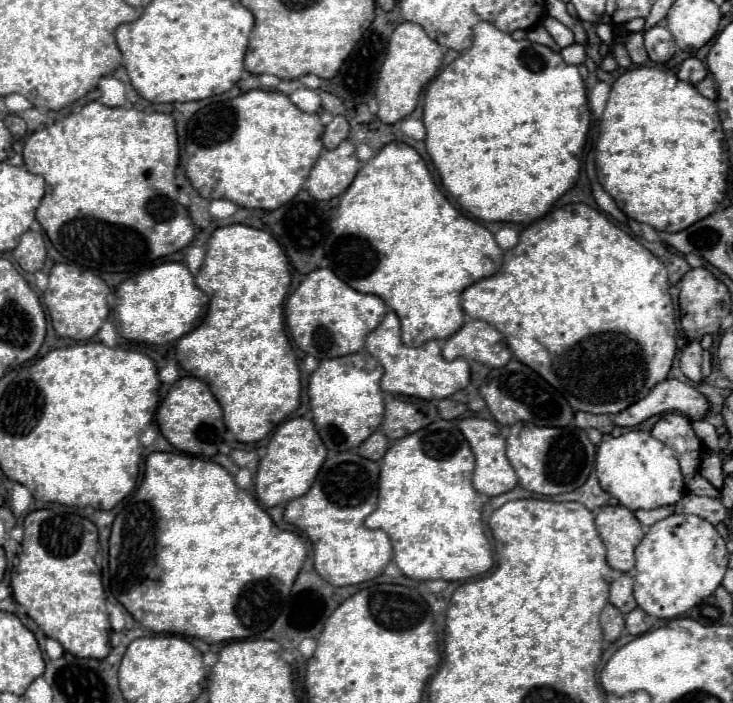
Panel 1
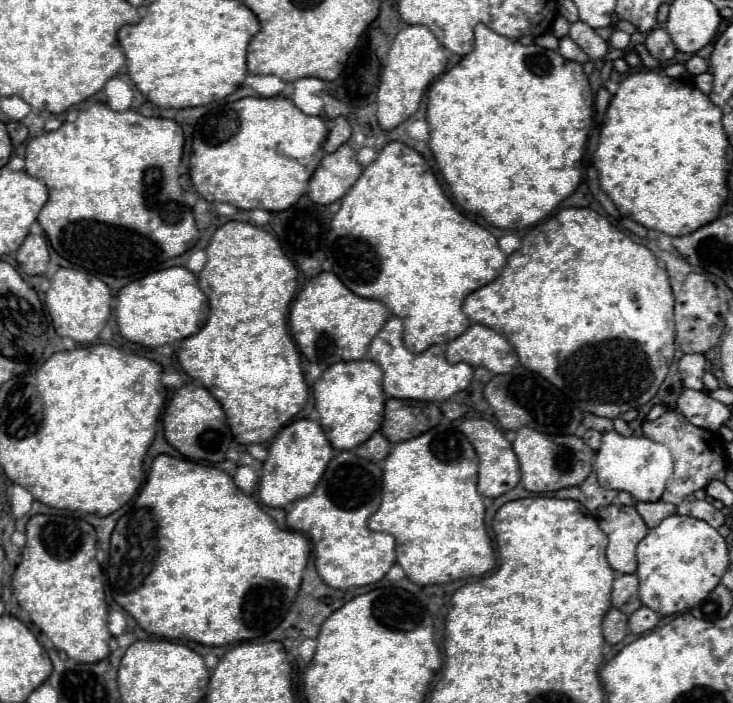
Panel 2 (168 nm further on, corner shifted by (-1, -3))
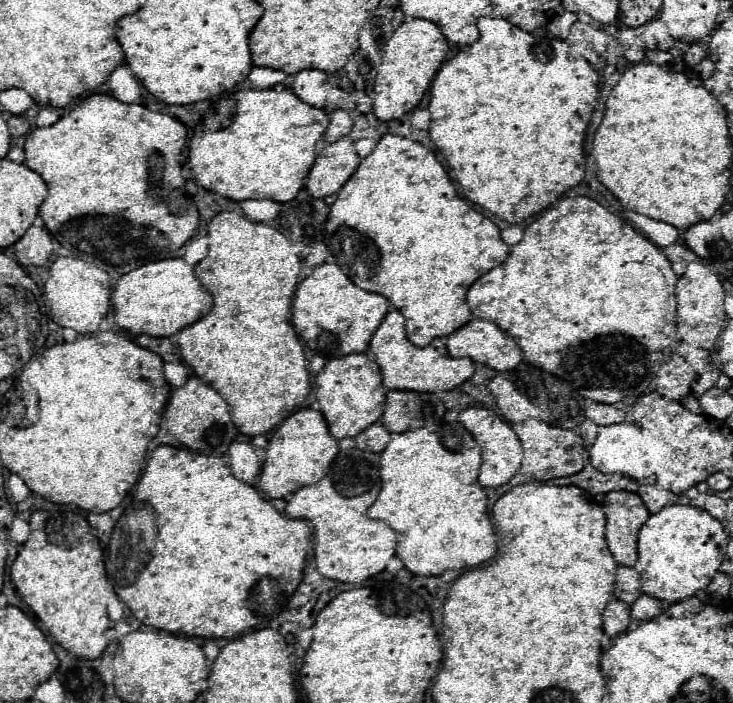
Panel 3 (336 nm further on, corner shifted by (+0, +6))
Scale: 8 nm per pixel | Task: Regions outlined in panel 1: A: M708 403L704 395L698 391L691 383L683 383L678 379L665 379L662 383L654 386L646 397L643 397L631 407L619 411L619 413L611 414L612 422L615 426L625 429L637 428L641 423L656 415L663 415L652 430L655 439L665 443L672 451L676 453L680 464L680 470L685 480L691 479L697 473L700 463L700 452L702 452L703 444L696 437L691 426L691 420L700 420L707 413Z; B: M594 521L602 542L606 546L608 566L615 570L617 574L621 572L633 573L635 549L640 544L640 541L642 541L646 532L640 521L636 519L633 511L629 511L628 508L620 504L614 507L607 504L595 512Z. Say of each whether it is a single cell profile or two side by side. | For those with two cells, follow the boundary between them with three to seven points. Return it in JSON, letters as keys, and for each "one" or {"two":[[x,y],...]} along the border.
{"A":{"two":[[662,414],[676,411],[684,414],[690,420]]},"B":"one"}

